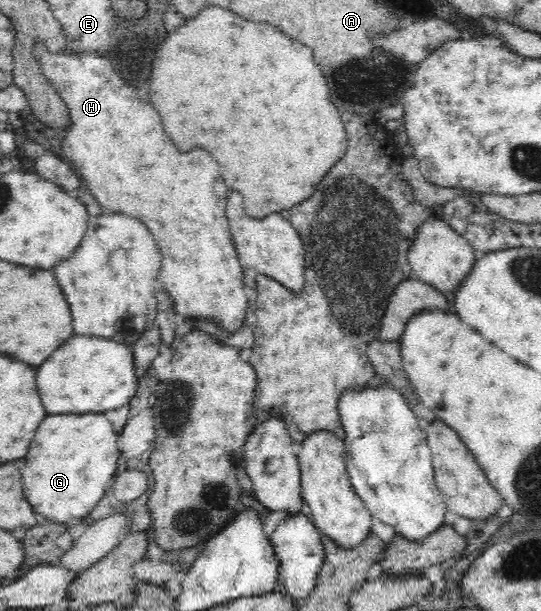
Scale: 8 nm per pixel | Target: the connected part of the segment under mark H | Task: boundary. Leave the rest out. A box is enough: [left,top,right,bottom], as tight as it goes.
[32,39,249,332]

